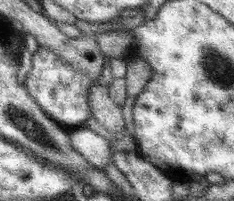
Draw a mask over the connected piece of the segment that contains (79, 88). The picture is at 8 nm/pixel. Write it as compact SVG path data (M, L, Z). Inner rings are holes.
M42 46L33 55L32 71L23 84L27 87L28 95L46 113L46 116L69 129L81 127L92 118L92 111L88 105L88 92L93 86L90 79L78 73L76 69L72 69L70 65L64 65L64 61L56 57L56 53L50 53Z

